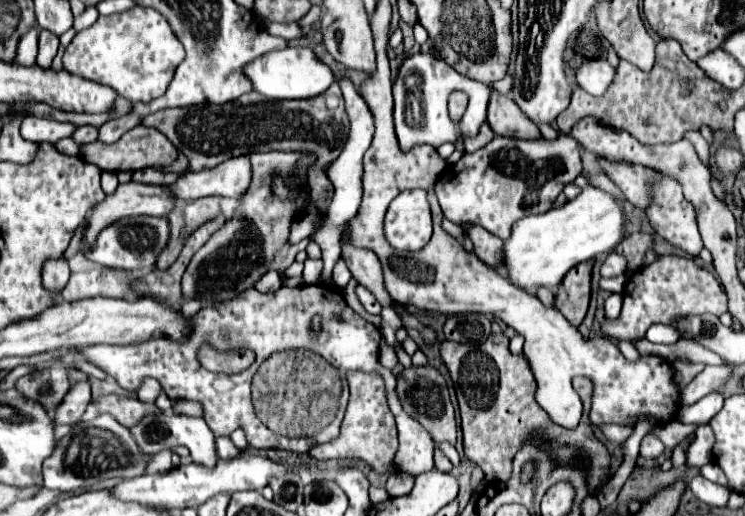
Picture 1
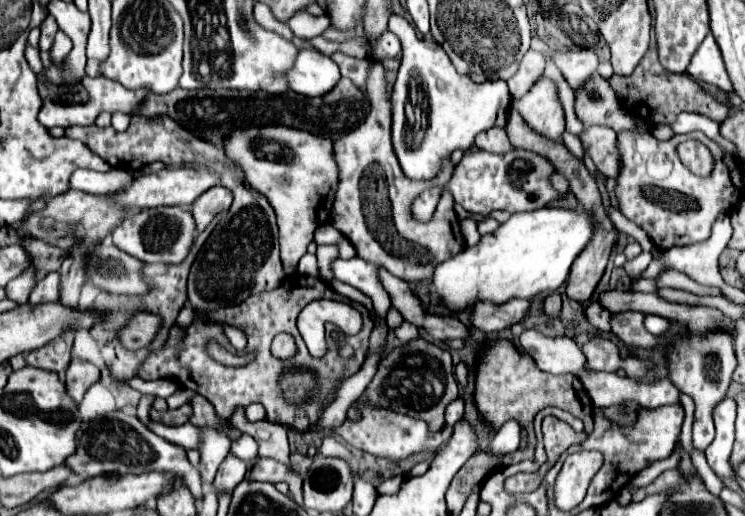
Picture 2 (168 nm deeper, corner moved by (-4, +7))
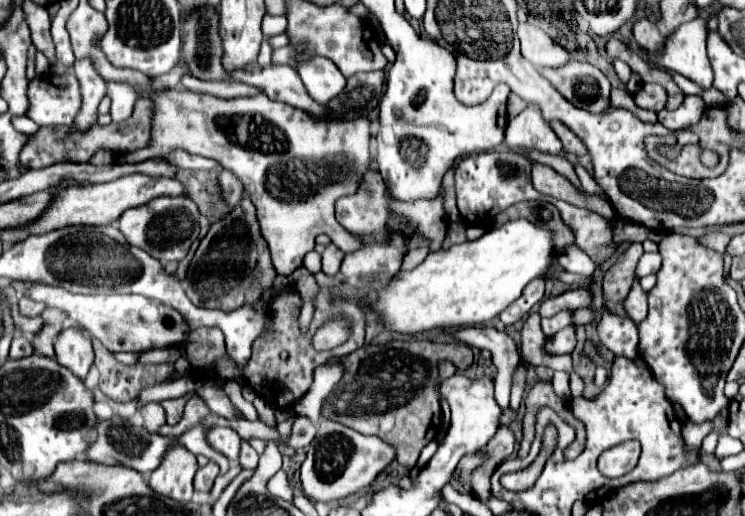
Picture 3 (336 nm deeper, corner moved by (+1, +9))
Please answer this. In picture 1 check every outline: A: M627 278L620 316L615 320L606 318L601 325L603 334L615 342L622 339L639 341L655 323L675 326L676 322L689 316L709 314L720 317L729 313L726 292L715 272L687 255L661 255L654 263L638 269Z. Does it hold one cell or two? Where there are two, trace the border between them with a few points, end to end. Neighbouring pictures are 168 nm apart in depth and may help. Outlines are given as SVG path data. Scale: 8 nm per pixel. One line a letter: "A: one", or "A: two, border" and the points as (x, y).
A: one

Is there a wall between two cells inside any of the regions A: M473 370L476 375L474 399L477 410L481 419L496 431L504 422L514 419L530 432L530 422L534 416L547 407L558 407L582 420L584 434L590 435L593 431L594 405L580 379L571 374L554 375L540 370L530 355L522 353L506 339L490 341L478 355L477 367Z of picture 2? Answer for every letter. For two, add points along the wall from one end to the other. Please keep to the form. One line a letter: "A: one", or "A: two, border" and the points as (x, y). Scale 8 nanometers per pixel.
A: one

